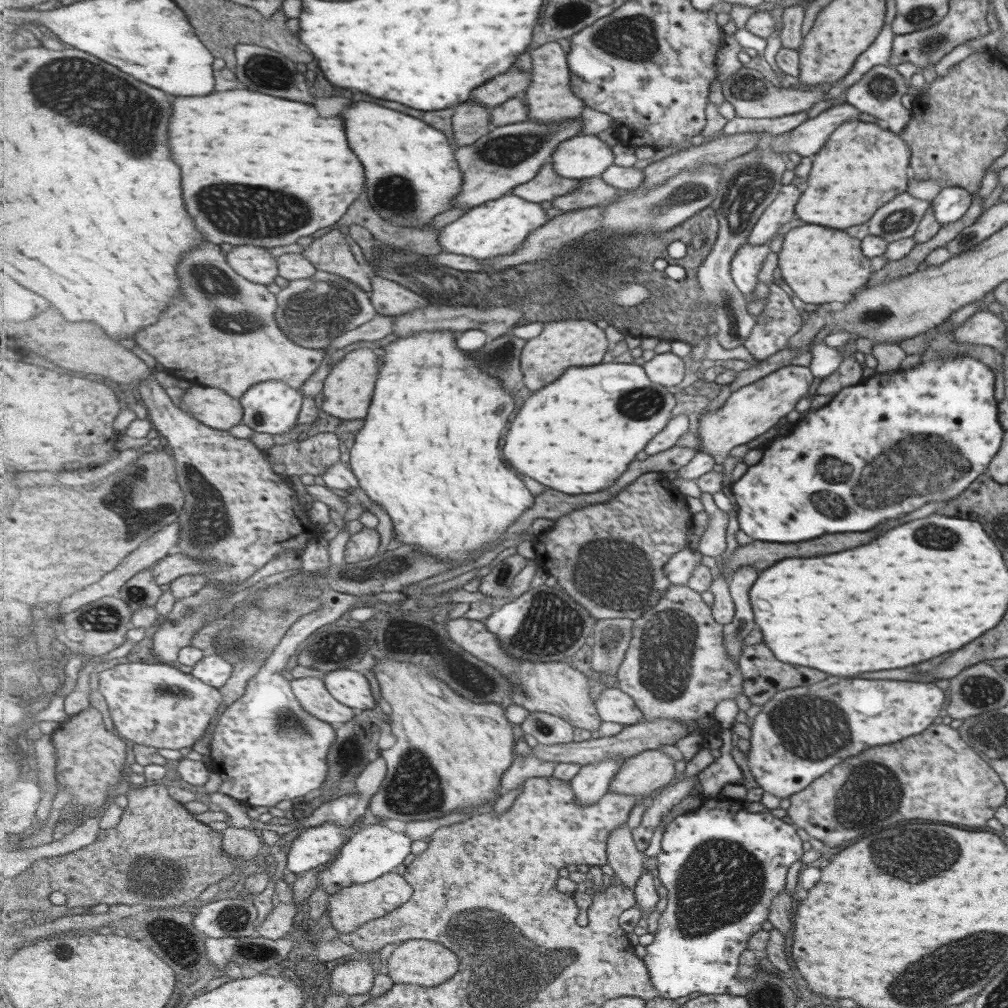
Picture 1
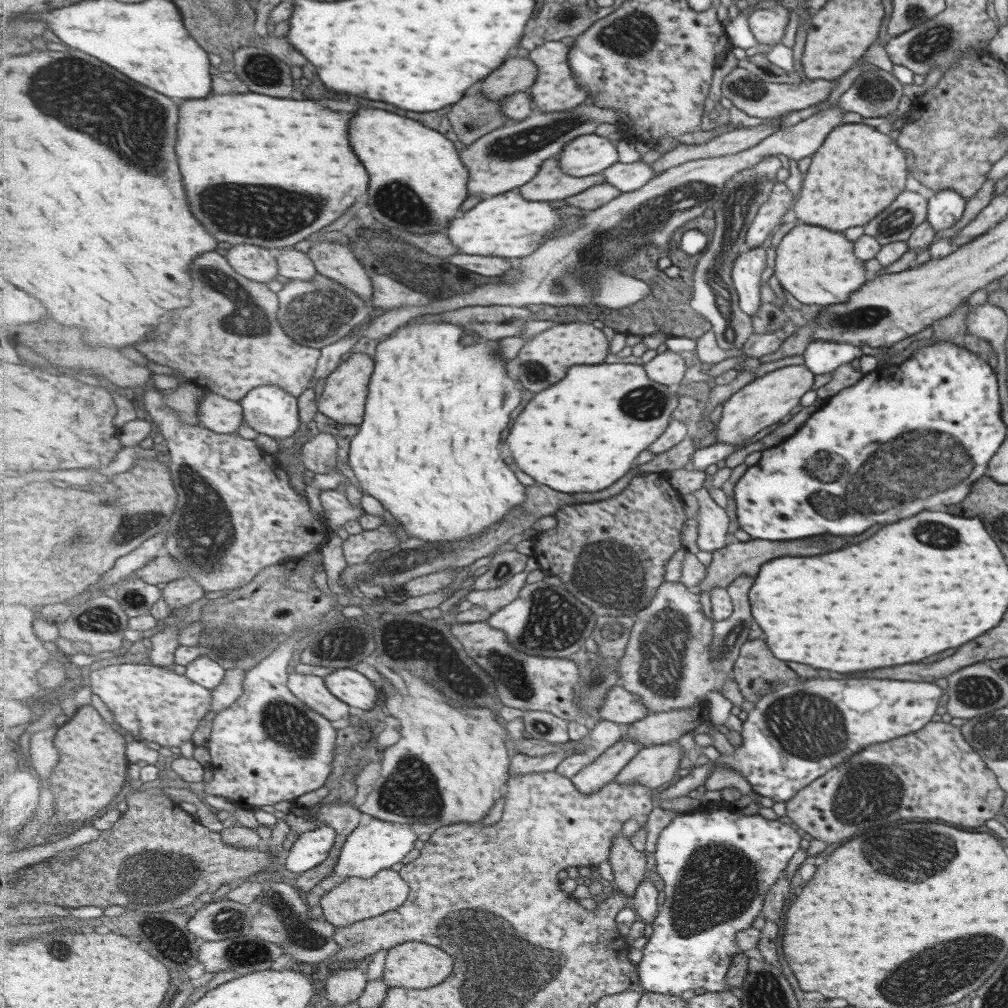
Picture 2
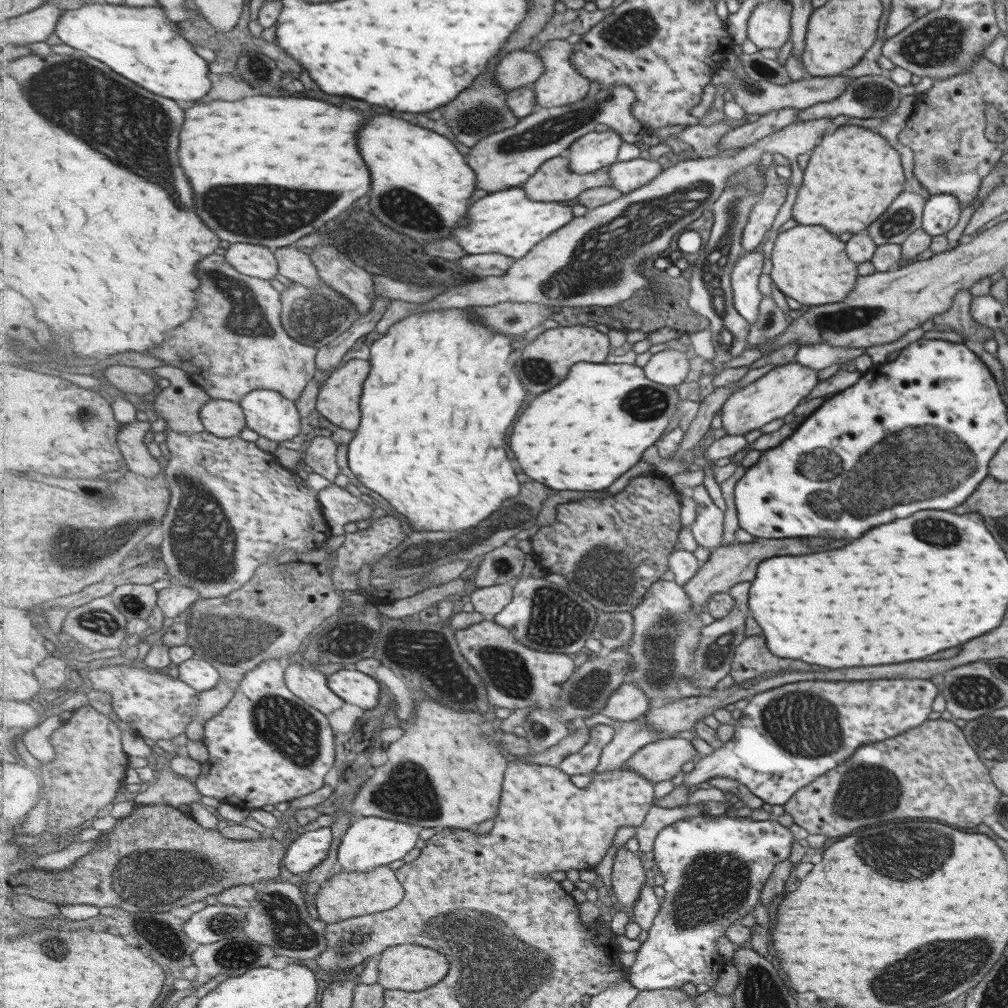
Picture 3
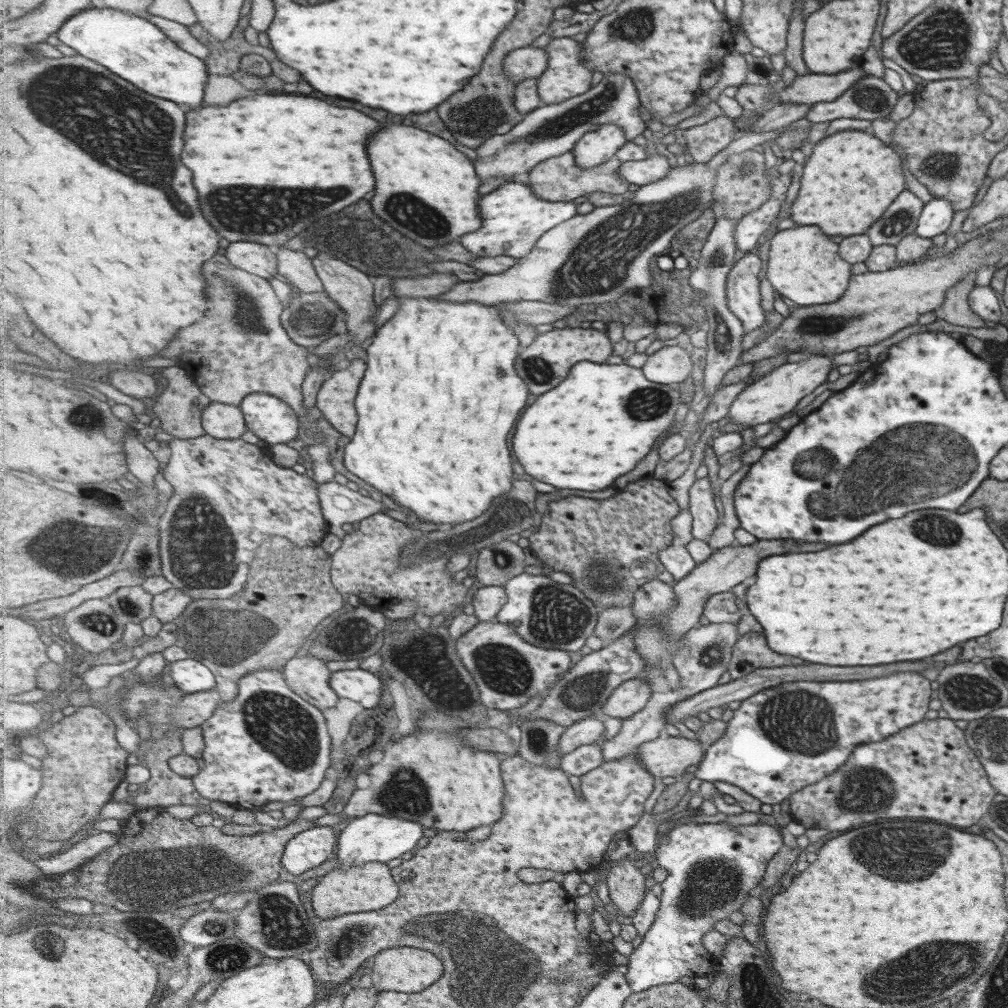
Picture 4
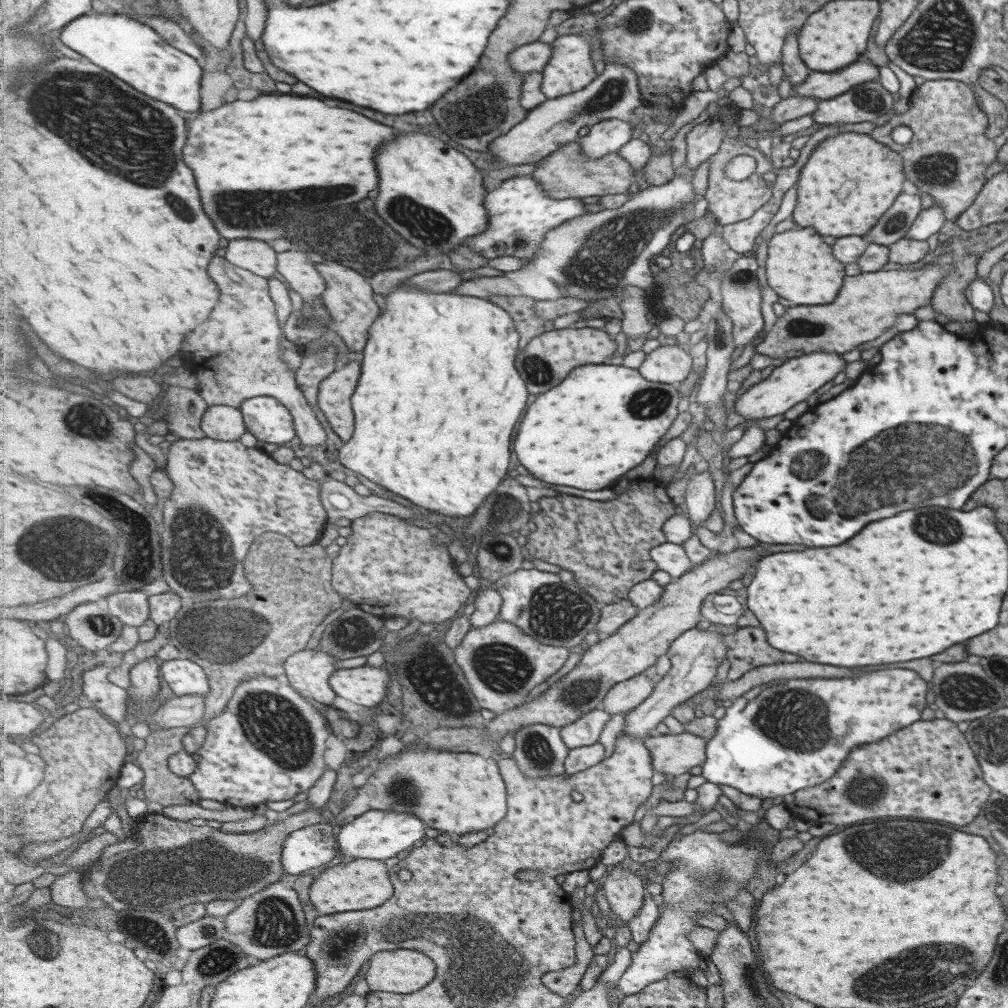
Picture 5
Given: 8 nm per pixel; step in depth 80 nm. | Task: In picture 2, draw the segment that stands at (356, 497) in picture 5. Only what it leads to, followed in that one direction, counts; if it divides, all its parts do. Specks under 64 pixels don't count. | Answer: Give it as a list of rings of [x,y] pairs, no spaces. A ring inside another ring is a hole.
[[[335,489],[321,491],[319,498],[333,530],[341,528],[349,520],[357,520],[365,513],[360,506],[351,504],[345,493],[342,494]]]

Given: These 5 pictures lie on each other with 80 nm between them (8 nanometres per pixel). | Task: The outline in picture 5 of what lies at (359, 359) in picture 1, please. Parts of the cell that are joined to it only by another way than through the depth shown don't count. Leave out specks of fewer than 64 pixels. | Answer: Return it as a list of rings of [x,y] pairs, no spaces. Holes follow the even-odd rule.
[[[351,361],[322,381],[318,406],[326,415],[333,430],[345,441],[355,431],[353,398],[362,378],[362,361]]]

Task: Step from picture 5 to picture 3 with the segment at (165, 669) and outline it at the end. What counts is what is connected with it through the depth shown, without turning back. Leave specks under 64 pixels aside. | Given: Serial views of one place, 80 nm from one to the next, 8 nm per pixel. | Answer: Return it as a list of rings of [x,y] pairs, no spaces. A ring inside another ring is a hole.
[[[192,658],[178,665],[179,678],[201,692],[211,690],[221,681],[219,670],[207,660]]]

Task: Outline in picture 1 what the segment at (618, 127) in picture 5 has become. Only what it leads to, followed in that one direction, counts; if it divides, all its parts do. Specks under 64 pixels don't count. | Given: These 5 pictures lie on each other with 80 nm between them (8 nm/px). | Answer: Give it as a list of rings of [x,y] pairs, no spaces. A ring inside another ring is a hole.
[[[579,134],[563,141],[549,160],[559,175],[586,179],[599,177],[615,165],[615,153],[596,135]]]

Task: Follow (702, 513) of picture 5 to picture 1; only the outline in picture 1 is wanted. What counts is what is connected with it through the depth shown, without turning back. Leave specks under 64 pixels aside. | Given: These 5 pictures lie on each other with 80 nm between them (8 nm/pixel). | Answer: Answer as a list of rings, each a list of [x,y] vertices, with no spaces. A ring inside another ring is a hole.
[[[706,492],[700,493],[701,504],[703,511],[709,516],[709,523],[699,537],[697,550],[702,556],[719,557],[725,550],[725,527],[727,524],[727,515],[723,513],[713,503],[711,495]]]

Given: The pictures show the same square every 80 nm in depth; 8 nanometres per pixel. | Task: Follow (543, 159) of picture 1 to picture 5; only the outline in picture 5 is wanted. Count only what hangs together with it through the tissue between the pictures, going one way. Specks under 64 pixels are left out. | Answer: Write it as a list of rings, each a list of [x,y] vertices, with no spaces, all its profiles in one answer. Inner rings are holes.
[[[618,62],[605,63],[604,71],[590,86],[579,92],[547,99],[542,105],[528,111],[523,122],[514,126],[507,134],[499,136],[490,144],[490,154],[502,166],[519,166],[519,164],[535,164],[554,152],[557,152],[568,142],[574,142],[579,137],[579,130],[585,126],[592,127],[599,121],[608,118],[618,118],[631,123],[633,128],[640,126],[640,119],[635,109],[644,105],[642,89],[637,72]]]

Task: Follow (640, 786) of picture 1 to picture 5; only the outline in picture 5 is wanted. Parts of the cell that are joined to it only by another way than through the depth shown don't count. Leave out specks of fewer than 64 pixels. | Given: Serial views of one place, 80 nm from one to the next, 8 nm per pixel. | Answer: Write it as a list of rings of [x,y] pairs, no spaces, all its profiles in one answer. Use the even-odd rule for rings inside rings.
[[[687,732],[666,735],[659,735],[657,737],[647,737],[645,742],[648,749],[651,751],[651,757],[653,757],[654,770],[667,778],[673,778],[678,775],[688,773],[693,766],[701,766],[706,761],[706,743],[703,737],[699,737]]]

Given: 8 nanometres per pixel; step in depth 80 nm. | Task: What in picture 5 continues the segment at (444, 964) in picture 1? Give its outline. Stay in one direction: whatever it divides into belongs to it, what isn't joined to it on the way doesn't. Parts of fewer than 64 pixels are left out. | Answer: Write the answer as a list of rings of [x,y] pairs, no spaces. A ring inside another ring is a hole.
[[[395,949],[376,952],[369,961],[365,974],[372,992],[387,991],[390,993],[411,994],[431,984],[438,975],[438,964],[426,953],[417,949]]]

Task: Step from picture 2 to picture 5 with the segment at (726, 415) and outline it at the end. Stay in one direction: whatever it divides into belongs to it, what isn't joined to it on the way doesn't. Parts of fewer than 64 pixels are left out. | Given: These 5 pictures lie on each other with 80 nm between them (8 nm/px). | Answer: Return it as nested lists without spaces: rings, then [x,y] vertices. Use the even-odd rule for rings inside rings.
[[[807,353],[788,359],[776,366],[770,375],[750,386],[734,401],[734,411],[741,415],[745,421],[759,420],[783,414],[797,402],[805,400],[811,392],[815,392],[819,386],[829,382],[839,370],[844,370],[845,362],[837,356],[837,353]]]

